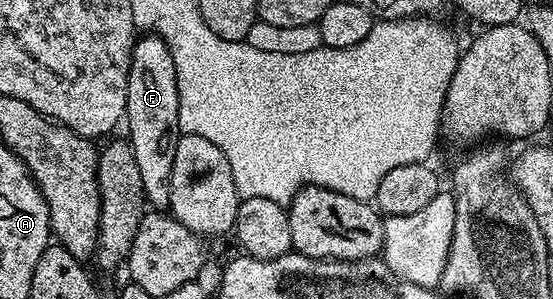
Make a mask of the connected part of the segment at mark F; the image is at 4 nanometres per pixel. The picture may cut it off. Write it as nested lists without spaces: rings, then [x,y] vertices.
[[[146,34],[134,41],[134,49],[130,55],[124,128],[130,131],[128,143],[134,151],[136,166],[140,166],[141,185],[144,186],[147,203],[158,210],[169,207],[172,162],[176,158],[180,135],[178,83],[172,54],[165,40],[157,34]]]

